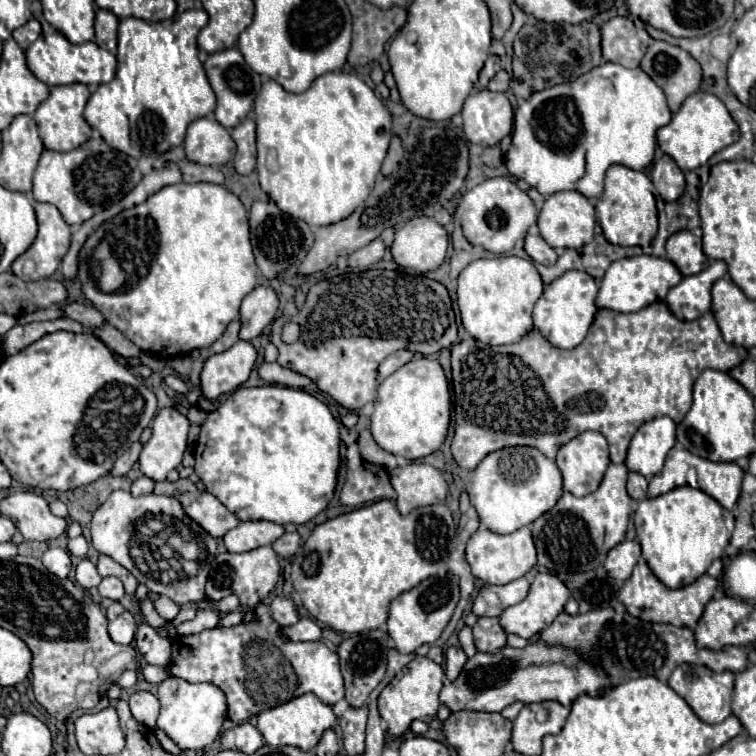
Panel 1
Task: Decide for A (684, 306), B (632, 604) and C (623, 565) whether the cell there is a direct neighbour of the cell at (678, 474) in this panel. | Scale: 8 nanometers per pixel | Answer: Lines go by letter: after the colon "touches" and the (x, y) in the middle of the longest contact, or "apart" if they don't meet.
A: apart
B: apart
C: apart

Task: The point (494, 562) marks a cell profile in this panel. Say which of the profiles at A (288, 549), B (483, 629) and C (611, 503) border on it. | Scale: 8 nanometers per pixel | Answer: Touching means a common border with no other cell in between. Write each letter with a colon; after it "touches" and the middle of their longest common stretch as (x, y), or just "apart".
A: apart
B: apart
C: touches (534, 545)

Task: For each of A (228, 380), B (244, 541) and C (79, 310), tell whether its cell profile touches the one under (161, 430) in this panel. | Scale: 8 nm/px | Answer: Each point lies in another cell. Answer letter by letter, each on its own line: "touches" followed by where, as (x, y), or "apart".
A: apart
B: apart
C: apart

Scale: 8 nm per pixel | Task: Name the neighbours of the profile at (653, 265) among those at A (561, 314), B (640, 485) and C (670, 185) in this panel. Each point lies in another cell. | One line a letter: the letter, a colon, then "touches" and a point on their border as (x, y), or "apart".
A: touches (596, 296)
B: apart
C: apart

